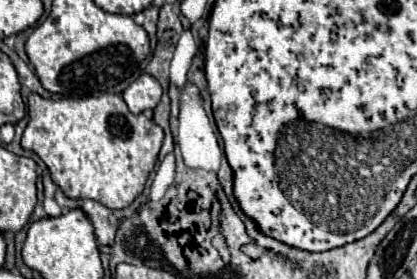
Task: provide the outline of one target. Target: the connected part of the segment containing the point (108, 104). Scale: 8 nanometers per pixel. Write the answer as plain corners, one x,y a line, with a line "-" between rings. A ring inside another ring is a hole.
30,93
28,115
30,119
22,135
22,149
32,149
48,165
52,181
64,191
66,197
94,199
108,209
124,209
144,191
146,179
156,165
164,133
162,127
144,113
130,113
120,95
106,93
84,99
44,99
38,93

